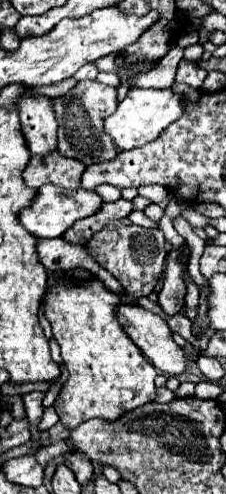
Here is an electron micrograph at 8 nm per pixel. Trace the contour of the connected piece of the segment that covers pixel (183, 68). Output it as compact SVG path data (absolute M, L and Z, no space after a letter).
M185 59L181 61L179 69L177 69L177 83L187 83L189 87L195 87L195 89L201 89L203 81L207 77L207 71L199 69L197 63L185 63Z

